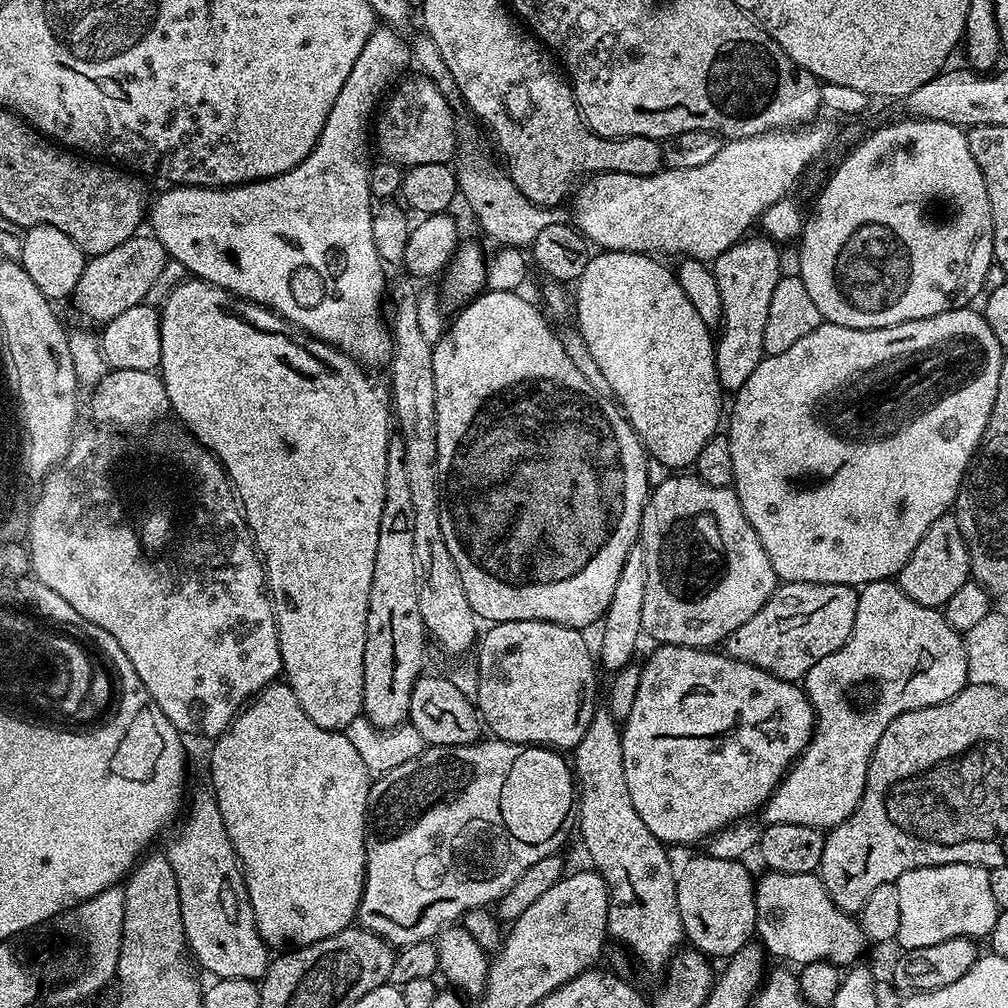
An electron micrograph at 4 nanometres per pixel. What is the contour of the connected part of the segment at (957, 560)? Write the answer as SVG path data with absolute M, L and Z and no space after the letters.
M945 514L922 534L922 542L914 546L914 554L902 566L898 583L901 590L914 602L922 606L943 609L946 602L957 592L958 586L962 586L971 577L970 554L966 542L962 538L962 530L958 530L958 522L955 515Z

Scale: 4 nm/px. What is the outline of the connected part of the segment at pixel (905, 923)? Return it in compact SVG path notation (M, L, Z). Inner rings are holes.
M943 864L906 870L906 874L902 874L902 878L898 878L895 883L898 890L898 934L895 943L907 950L938 946L938 942L946 942L946 938L987 937L994 930L998 911L994 890L990 890L988 874L989 869L980 868L976 864Z

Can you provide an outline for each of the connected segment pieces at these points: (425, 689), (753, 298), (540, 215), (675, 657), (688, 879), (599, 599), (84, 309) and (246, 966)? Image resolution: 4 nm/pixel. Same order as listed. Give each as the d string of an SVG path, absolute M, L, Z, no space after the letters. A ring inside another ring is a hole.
M422 674L417 678L410 694L408 720L428 746L475 744L482 736L482 721L475 703L469 696L462 694L462 690L458 690L458 686L454 686L447 675Z
M749 234L743 240L739 240L730 250L726 250L721 256L711 261L710 267L714 278L718 282L718 294L722 294L722 314L724 319L715 337L716 345L716 373L721 389L725 393L734 394L758 370L758 362L763 360L764 343L762 338L766 334L766 317L770 311L770 294L774 294L774 286L778 286L782 269L780 269L780 252L775 243L763 234Z
M418 32L414 38L411 37L409 48L412 52L413 65L420 67L423 75L430 78L435 85L438 86L443 98L447 104L451 106L455 115L455 132L456 132L456 150L453 156L455 176L457 184L457 193L465 200L469 210L476 218L479 226L494 240L498 241L499 245L505 247L529 247L538 236L539 231L546 229L550 225L567 224L570 220L570 212L567 207L557 206L555 208L540 207L536 203L530 202L518 187L514 186L509 177L497 166L497 168L490 162L489 156L484 150L482 138L484 139L481 125L469 114L462 112L465 109L465 103L462 98L462 92L458 89L458 82L454 81L454 76L446 67L446 62L442 60L438 48L434 45L433 39L425 32Z
M662 644L653 647L648 661L643 661L638 682L638 694L634 697L634 706L628 719L623 721L622 766L626 770L626 786L630 790L630 802L634 802L634 810L638 810L638 818L646 822L646 830L654 834L665 846L672 844L696 844L707 841L721 832L729 824L743 821L751 812L759 813L764 804L772 797L772 792L784 779L788 769L795 764L812 740L812 731L816 728L816 712L808 700L808 694L799 683L783 680L753 664L725 654L720 650L706 648L687 648L677 644Z
M707 854L692 856L676 872L676 893L678 894L678 914L682 918L684 934L695 951L703 952L709 958L733 956L742 946L750 942L756 931L755 890L757 881L748 873L747 863L726 858L714 858Z
M485 290L476 297L469 300L467 304L459 309L456 321L449 323L445 327L443 336L436 344L432 345L434 354L434 394L436 395L436 441L438 442L438 482L440 483L440 517L442 518L442 538L446 538L446 547L450 550L450 558L454 558L454 566L458 566L458 574L462 574L462 590L466 590L466 598L470 606L475 610L477 617L481 621L488 620L492 624L502 622L514 622L515 620L549 620L555 624L561 624L567 628L579 628L588 630L592 623L599 621L603 617L610 600L614 595L614 586L617 585L618 576L622 571L623 563L626 562L627 555L637 543L640 535L640 519L644 513L644 501L650 495L650 485L648 482L648 461L650 459L644 450L644 445L636 438L636 431L628 423L628 417L618 407L615 399L598 394L590 382L586 382L586 377L580 373L578 366L570 362L570 357L566 355L566 350L562 350L557 329L552 329L548 322L549 317L545 315L539 307L535 308L526 297L519 291L496 292Z
M132 236L114 246L114 250L106 250L106 254L98 254L85 263L82 278L78 278L78 286L71 294L71 303L76 303L77 310L97 326L109 324L122 310L130 310L130 306L149 299L148 291L159 282L167 264L170 264L169 254L155 236Z
M211 791L196 792L193 796L191 793L186 815L179 824L180 829L173 834L166 855L178 882L178 902L182 906L188 952L196 955L209 977L259 981L268 969L270 949L258 934L240 859L230 842L230 834L226 834L218 802Z

